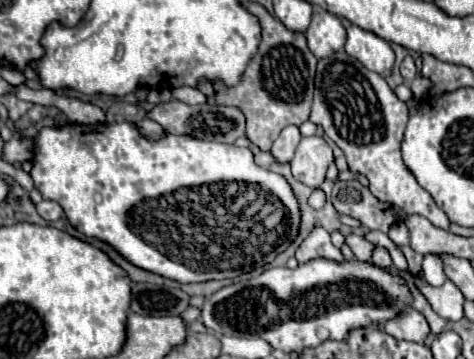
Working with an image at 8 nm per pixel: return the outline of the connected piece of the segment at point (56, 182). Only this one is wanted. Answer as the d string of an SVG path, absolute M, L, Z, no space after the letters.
M130 122L40 128L30 176L42 198L58 202L80 234L112 246L130 264L180 284L236 278L262 268L284 252L300 230L300 204L290 184L282 174L258 166L250 148L170 134L148 140Z

